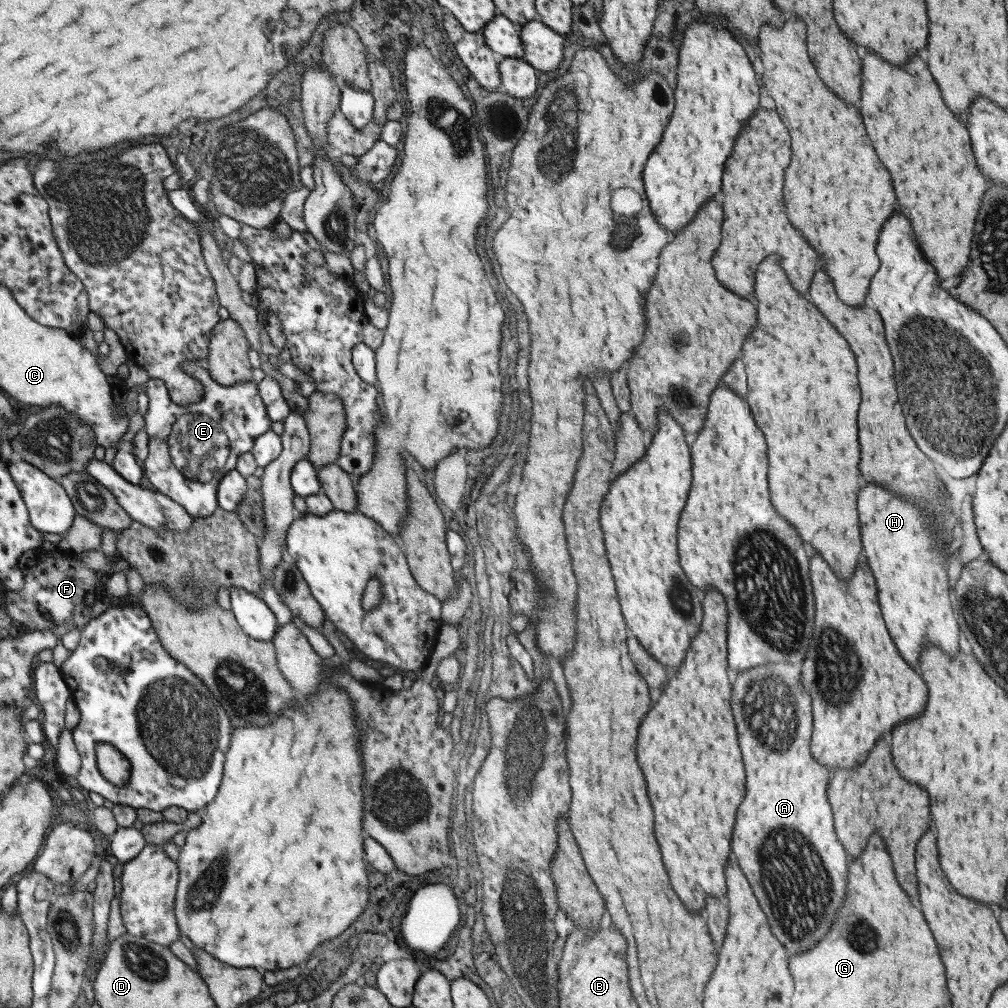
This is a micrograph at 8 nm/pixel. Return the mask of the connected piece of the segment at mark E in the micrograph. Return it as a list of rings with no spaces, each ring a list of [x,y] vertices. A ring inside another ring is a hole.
[[[184,360],[183,372],[198,380],[202,397],[196,404],[185,406],[174,403],[167,395],[165,383],[149,378],[144,384],[148,398],[144,415],[148,453],[141,462],[144,477],[157,493],[164,494],[192,518],[213,515],[217,509],[217,484],[223,474],[236,466],[237,458],[251,450],[257,436],[270,430],[271,421],[251,380],[221,386],[208,373],[205,361]]]

